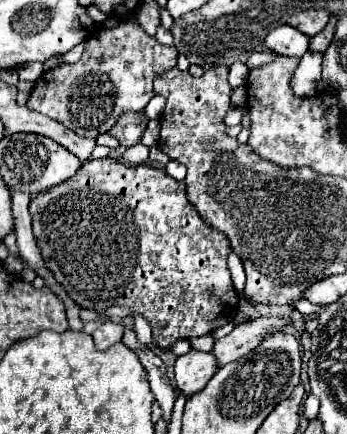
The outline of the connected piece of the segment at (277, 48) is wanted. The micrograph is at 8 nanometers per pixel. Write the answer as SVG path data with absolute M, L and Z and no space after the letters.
M285 24L285 26L277 26L275 30L271 30L265 40L263 40L265 48L281 54L281 56L297 56L301 58L307 50L309 50L309 36L301 34L297 28Z

